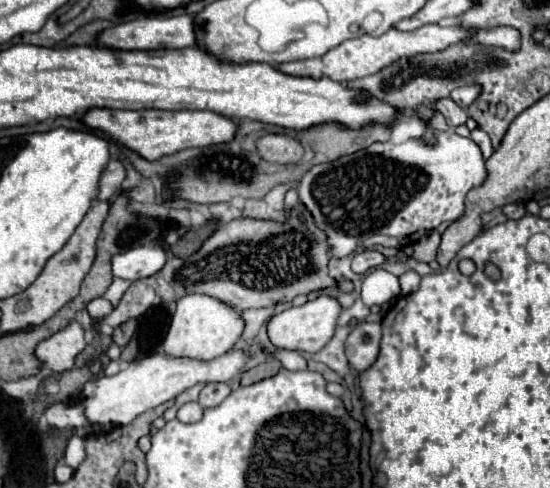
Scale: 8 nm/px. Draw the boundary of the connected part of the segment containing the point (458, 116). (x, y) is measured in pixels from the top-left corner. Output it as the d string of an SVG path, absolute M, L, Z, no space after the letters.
M441 98L433 106L435 106L435 110L439 110L445 116L445 120L447 120L449 126L459 126L459 124L467 122L467 110L463 110L461 106L457 106L451 98Z

